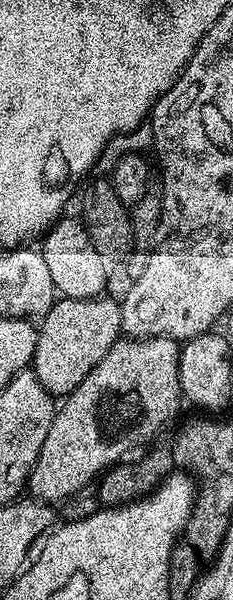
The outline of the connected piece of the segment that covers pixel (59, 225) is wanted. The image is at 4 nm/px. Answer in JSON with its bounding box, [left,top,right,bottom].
[40,216,110,299]

